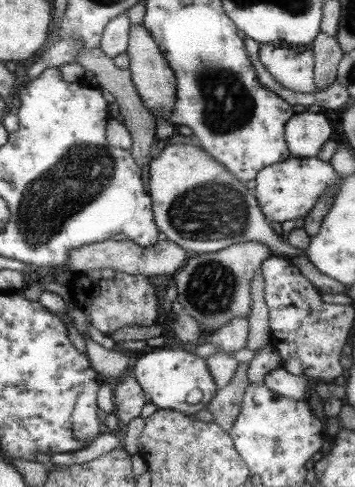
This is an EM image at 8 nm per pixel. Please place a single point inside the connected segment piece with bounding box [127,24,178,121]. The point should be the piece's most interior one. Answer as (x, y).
(155, 81)

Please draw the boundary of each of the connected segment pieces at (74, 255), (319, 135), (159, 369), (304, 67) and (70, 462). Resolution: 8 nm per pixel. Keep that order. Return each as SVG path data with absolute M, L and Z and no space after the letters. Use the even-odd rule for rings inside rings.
M166 238L164 241L160 241L160 244L148 247L138 246L132 242L132 239L125 241L110 239L72 250L68 268L73 274L112 268L120 270L120 272L128 272L128 274L142 274L142 276L158 278L158 276L174 276L184 266L186 258L188 258L188 254L186 254L184 247L178 246Z
M296 113L287 123L288 150L301 158L316 157L319 150L330 140L332 124L322 113Z
M181 347L158 348L158 350L148 350L136 362L134 366L135 378L140 387L147 392L151 403L158 409L170 409L181 413L196 414L199 410L207 408L207 404L215 398L218 393L217 385L208 370L204 358L200 358L195 353L187 352ZM194 388L198 388L204 398L197 404L189 404L186 399Z
M262 42L259 57L288 90L304 92L305 95L319 91L314 82L315 56L312 50L298 53L284 45Z
M106 431L92 445L88 446L88 448L84 448L84 450L79 450L78 452L52 455L51 462L56 465L56 468L87 464L106 454L111 454L114 452L114 449L122 446L122 444L125 444L125 442L122 442L116 434Z

